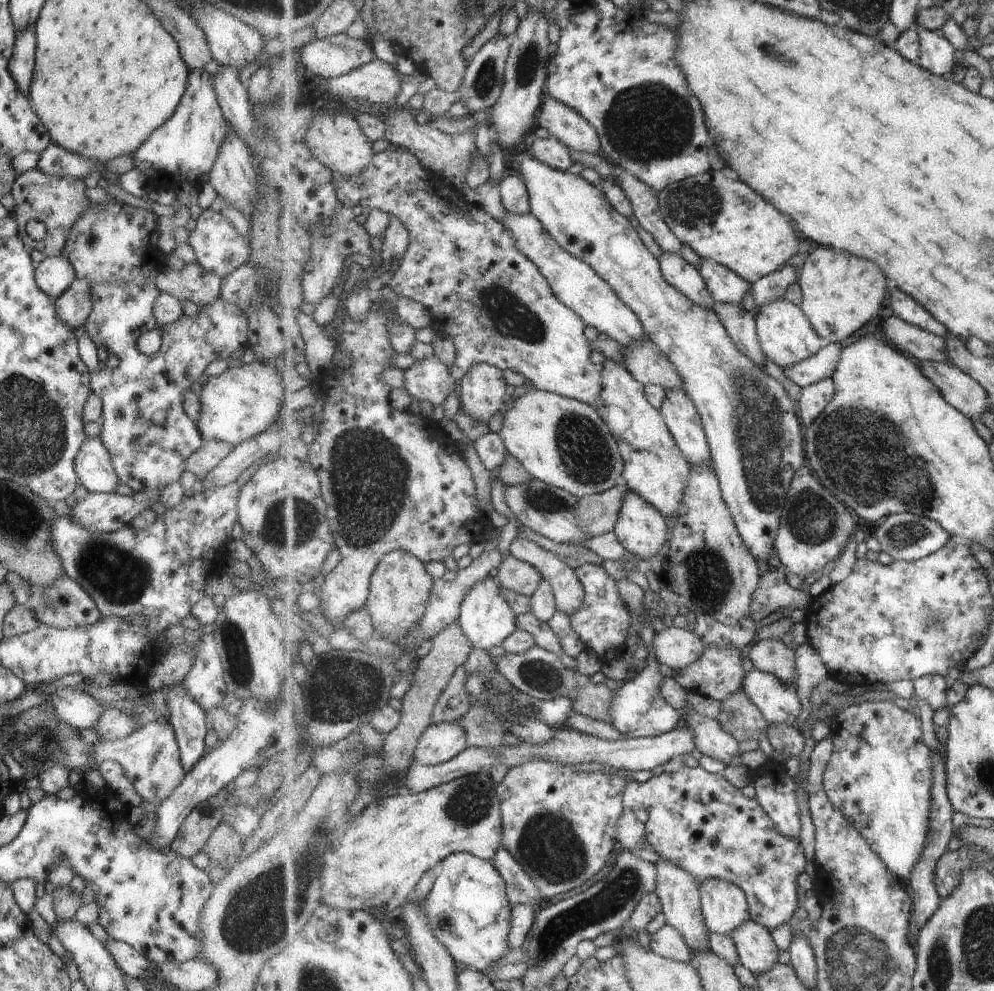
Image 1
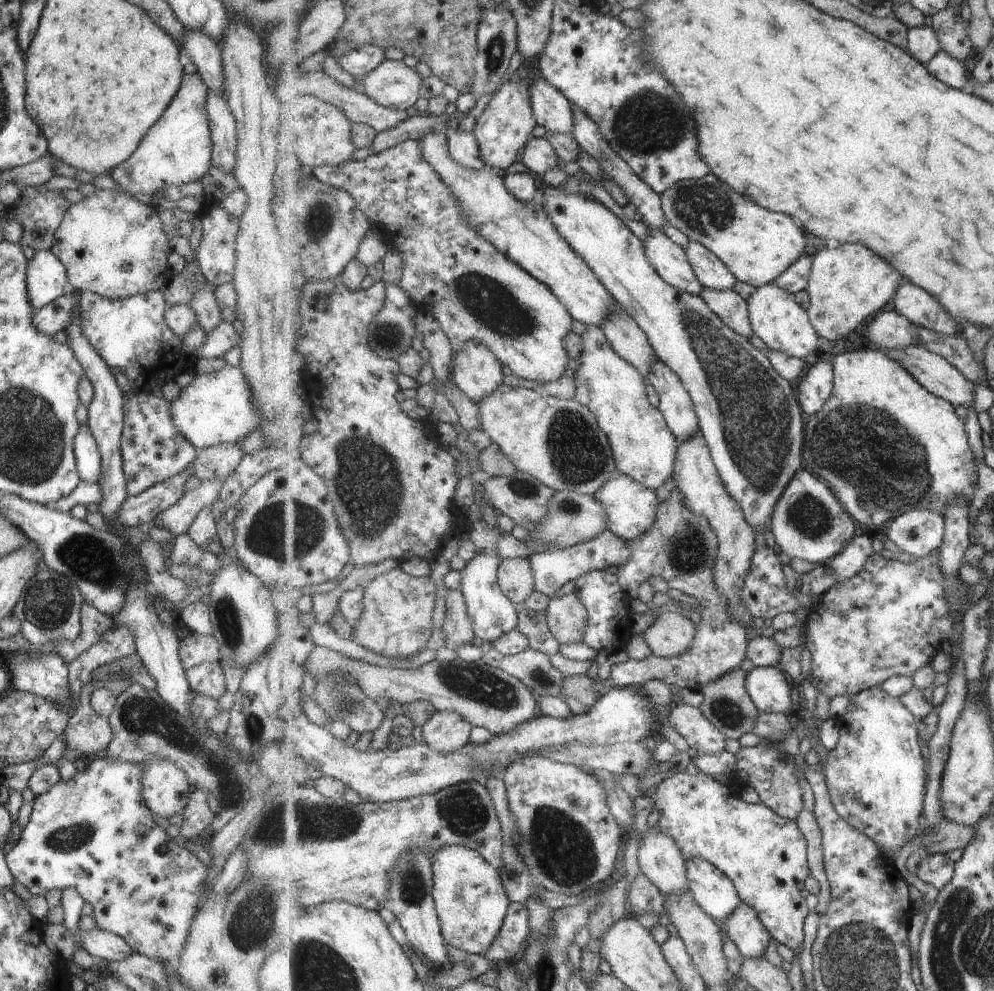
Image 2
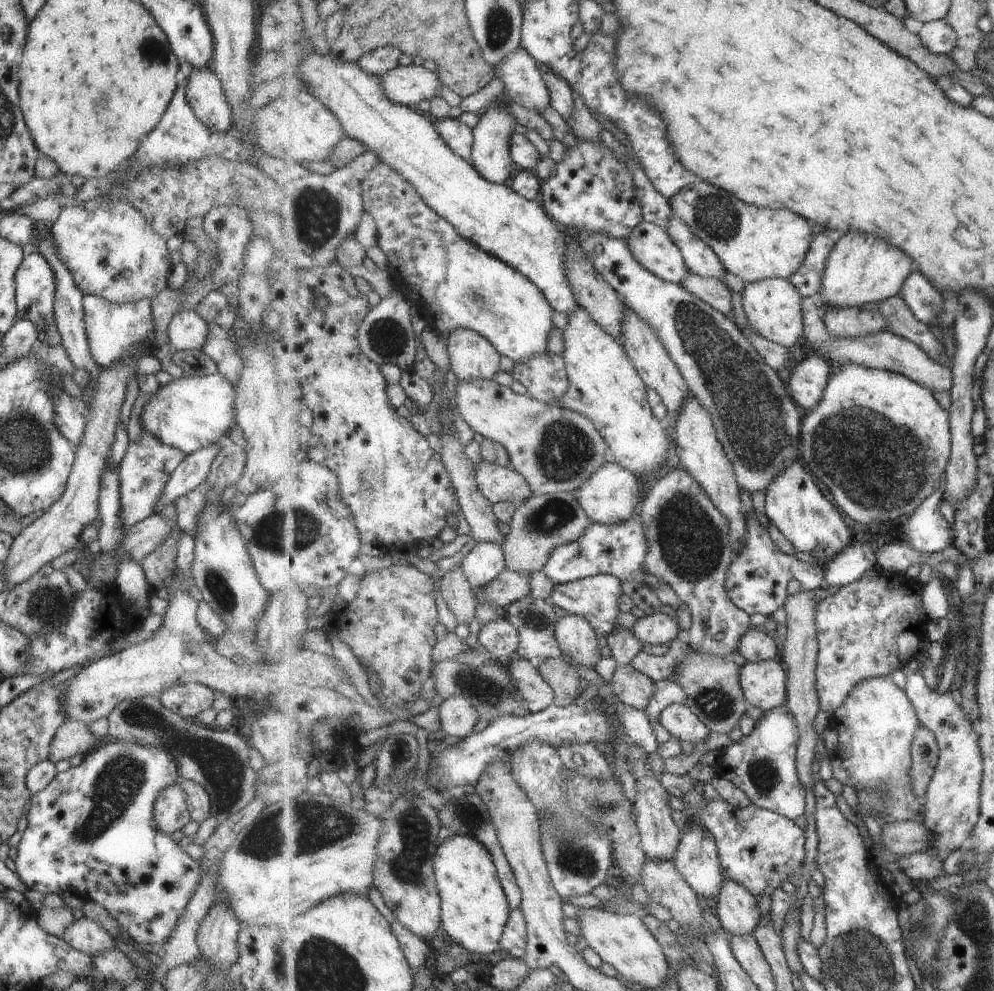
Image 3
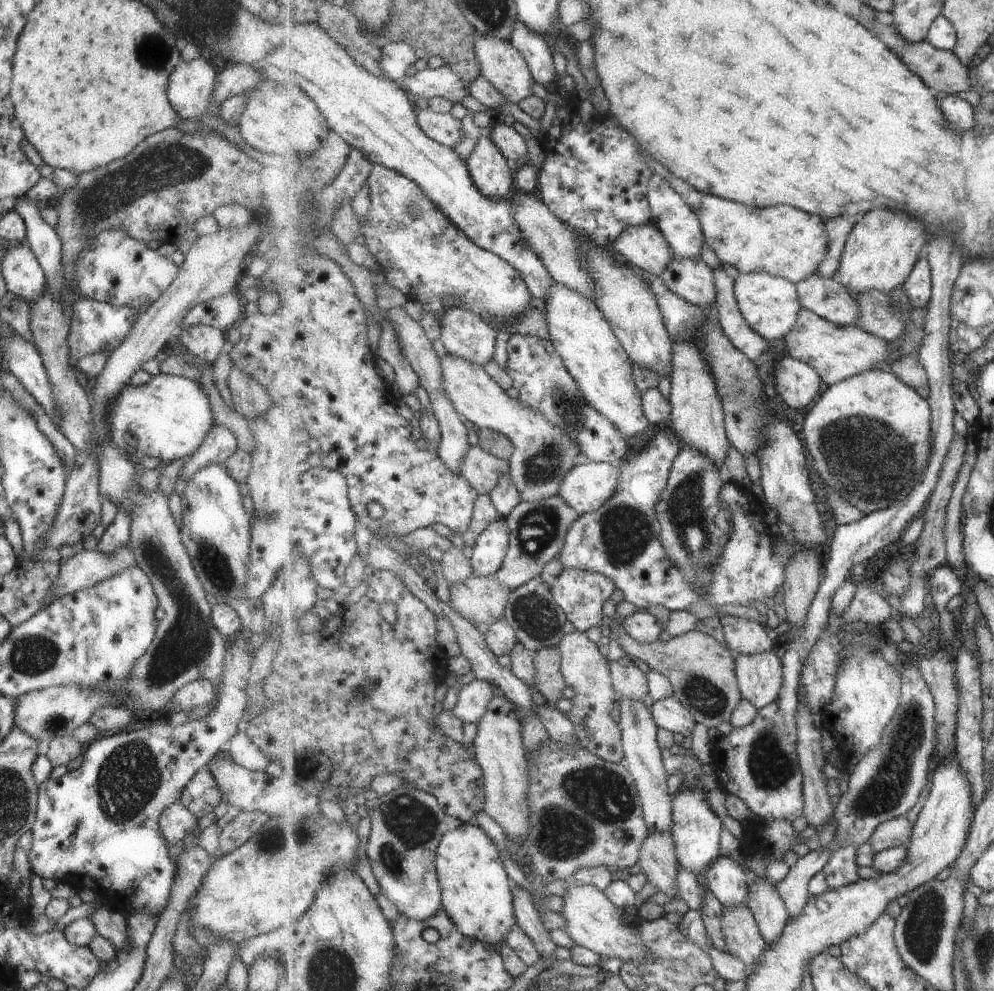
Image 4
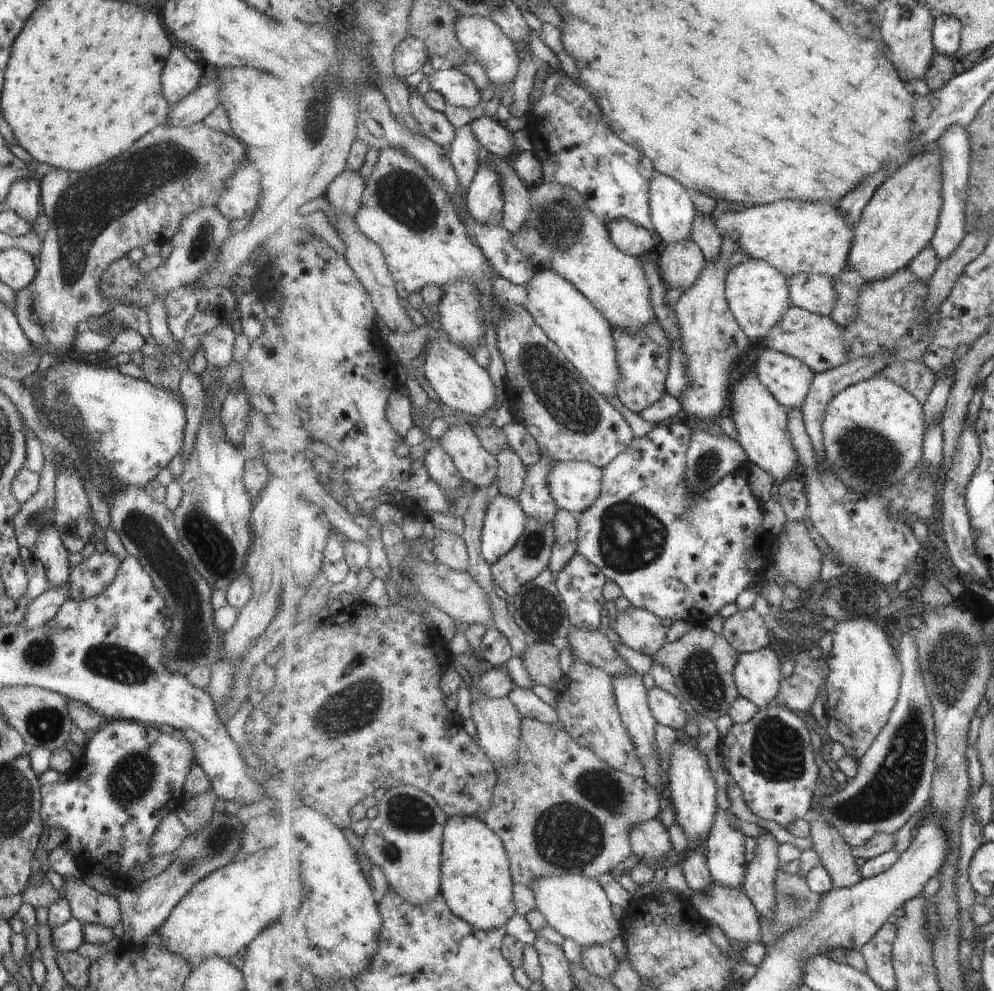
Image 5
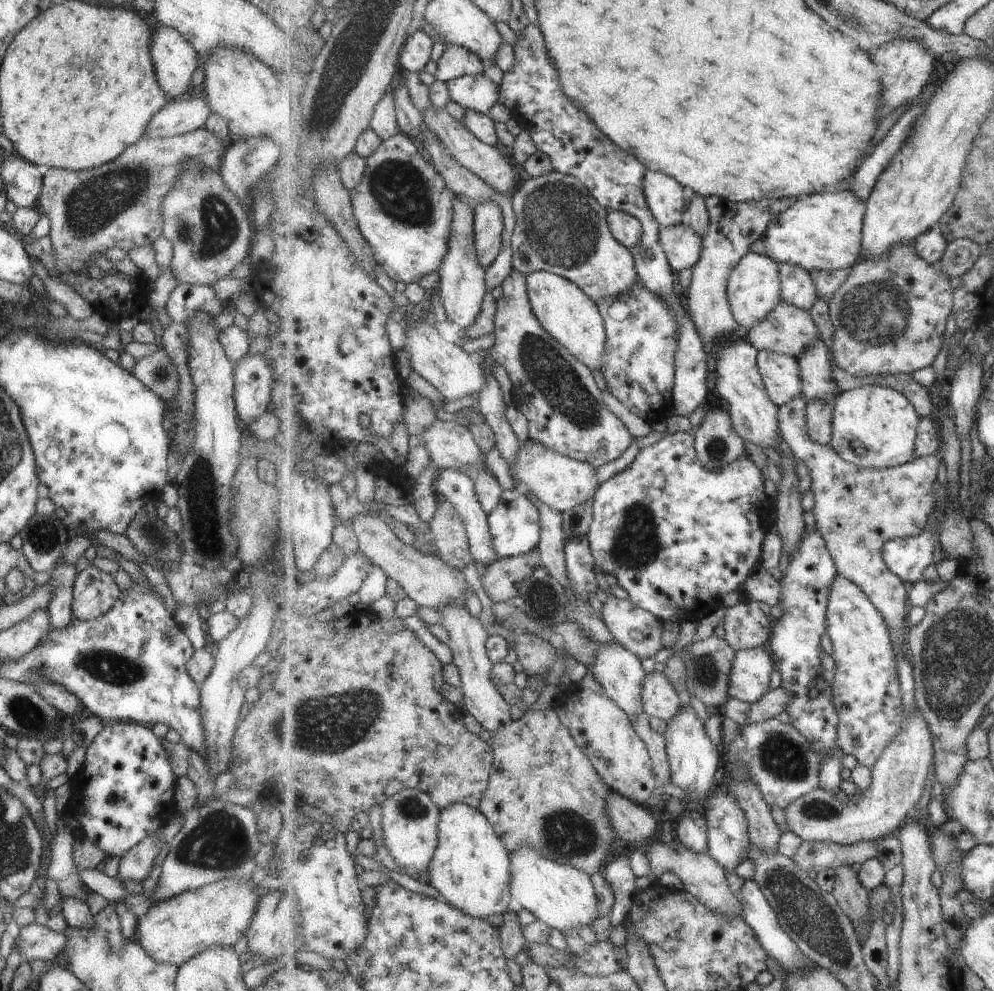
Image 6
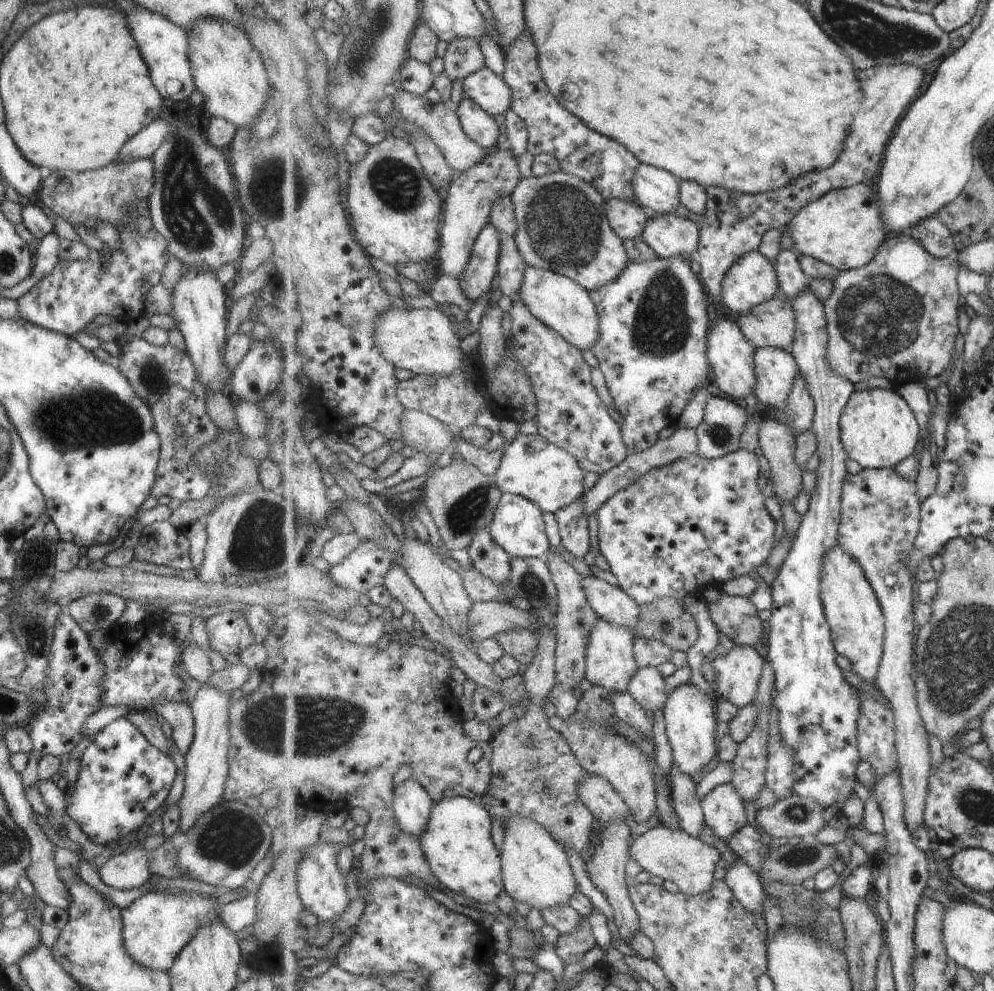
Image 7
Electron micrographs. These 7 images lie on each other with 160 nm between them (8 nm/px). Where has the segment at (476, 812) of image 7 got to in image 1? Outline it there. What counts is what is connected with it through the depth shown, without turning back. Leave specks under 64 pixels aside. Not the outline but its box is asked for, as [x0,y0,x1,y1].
[425,854,512,972]

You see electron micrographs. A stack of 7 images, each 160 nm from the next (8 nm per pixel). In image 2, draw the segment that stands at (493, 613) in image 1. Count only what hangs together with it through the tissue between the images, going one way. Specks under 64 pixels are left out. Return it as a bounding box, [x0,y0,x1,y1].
[460,552,520,642]

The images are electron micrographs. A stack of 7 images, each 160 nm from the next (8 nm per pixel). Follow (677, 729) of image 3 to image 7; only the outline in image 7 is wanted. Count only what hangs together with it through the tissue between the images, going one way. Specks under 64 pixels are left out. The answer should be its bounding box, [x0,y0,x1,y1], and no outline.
[628,667,670,713]

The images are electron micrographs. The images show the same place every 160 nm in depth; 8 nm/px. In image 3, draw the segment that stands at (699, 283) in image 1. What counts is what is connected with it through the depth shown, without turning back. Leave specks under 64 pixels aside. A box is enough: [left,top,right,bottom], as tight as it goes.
[626,220,690,284]

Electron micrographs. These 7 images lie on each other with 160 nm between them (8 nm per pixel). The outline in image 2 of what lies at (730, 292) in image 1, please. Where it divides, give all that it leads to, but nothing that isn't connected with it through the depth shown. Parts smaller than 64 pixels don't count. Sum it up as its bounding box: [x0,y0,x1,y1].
[686,240,738,290]

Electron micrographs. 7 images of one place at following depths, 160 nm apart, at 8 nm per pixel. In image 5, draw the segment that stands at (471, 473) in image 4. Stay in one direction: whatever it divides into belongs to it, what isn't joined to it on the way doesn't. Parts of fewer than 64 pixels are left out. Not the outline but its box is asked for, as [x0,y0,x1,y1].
[438,422,498,487]

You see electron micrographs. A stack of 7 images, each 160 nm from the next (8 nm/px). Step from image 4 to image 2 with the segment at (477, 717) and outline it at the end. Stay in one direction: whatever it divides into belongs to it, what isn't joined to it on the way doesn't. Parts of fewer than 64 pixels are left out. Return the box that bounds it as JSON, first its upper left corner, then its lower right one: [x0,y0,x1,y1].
[422,711,472,753]

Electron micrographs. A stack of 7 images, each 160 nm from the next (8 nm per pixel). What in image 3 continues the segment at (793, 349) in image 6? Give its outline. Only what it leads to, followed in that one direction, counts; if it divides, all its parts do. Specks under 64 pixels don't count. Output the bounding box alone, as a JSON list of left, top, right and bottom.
[802,297,954,392]

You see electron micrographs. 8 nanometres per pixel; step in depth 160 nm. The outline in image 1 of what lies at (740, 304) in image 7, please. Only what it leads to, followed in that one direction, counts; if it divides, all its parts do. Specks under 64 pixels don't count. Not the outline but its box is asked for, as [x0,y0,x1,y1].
[755,299,830,369]

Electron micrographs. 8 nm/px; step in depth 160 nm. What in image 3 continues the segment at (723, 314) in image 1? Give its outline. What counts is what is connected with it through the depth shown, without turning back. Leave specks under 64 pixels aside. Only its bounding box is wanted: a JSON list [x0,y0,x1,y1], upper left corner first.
[680,272,733,319]

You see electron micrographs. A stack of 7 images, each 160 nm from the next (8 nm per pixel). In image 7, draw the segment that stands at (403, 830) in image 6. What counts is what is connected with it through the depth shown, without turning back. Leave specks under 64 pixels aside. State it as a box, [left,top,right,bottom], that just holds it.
[391,777,436,839]

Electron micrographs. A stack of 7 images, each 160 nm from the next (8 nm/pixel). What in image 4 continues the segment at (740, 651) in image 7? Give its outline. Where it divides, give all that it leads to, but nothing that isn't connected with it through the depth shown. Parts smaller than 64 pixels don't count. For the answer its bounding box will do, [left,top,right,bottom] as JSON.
[736,650,784,710]

